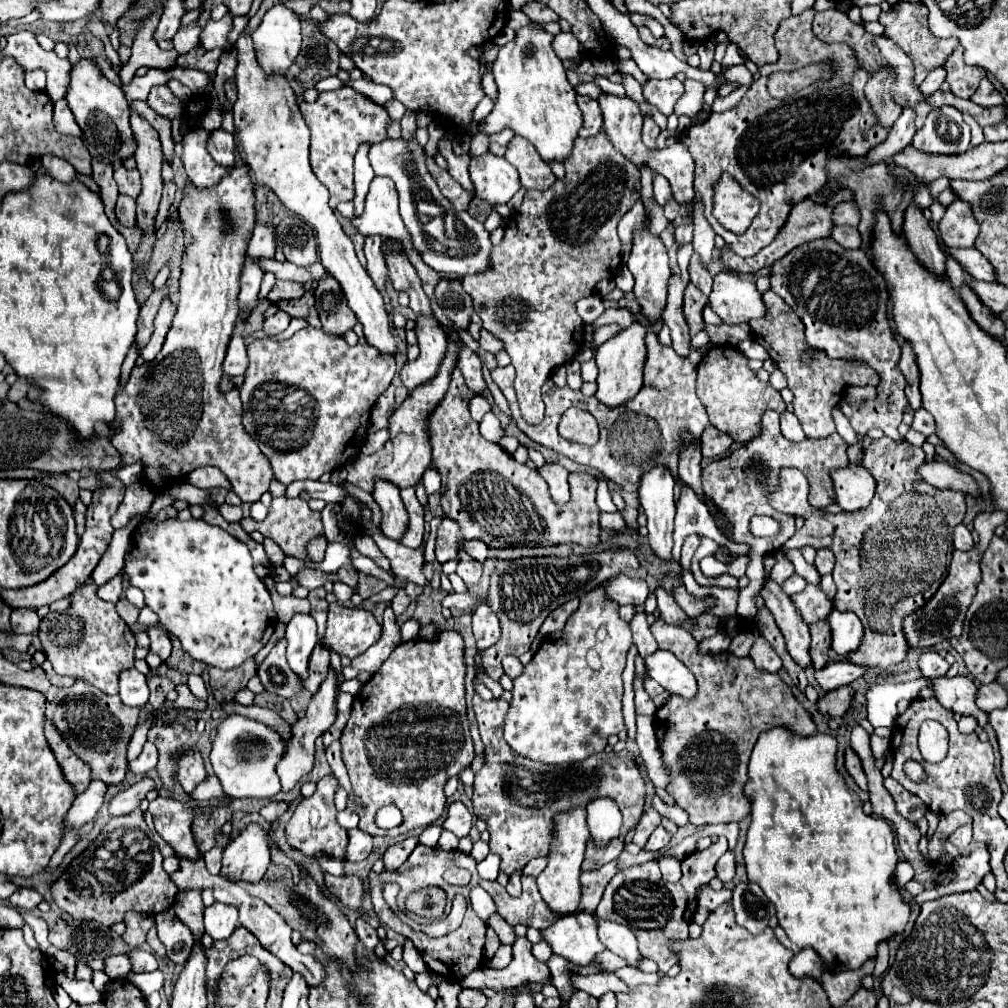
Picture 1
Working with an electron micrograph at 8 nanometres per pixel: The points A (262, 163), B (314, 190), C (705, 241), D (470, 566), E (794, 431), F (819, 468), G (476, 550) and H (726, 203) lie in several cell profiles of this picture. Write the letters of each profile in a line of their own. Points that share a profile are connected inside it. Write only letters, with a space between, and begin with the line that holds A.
A B
C
D
E
F
G
H

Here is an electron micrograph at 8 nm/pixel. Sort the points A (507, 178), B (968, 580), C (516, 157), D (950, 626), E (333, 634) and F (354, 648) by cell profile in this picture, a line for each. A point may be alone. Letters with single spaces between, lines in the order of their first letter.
A
B D
C
E F

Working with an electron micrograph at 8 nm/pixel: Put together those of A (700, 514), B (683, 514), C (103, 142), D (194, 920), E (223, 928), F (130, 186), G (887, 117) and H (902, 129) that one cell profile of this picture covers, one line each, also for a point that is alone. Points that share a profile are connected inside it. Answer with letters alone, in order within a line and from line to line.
A B
C
D
E
F
G
H

